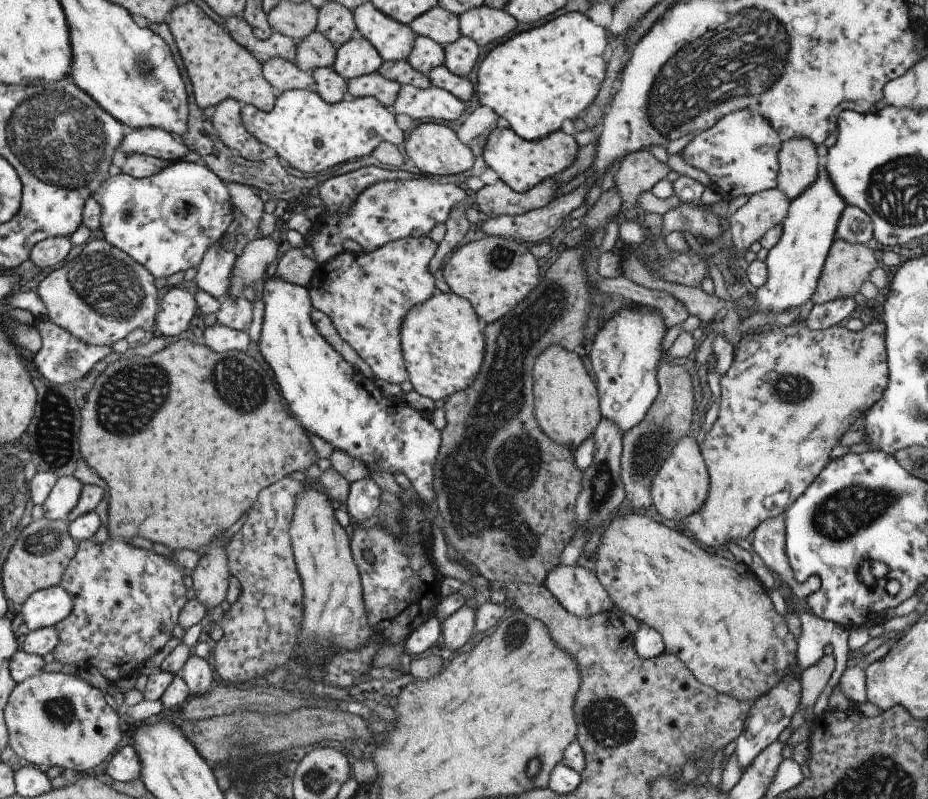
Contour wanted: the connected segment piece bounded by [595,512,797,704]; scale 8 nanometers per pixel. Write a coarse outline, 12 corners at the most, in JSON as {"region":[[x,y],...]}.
{"region":[[650,516],[595,574],[700,684],[751,704],[797,638],[750,567]]}

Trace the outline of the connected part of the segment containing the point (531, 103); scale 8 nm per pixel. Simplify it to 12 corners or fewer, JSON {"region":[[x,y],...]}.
{"region":[[577,11],[518,32],[476,94],[524,140],[594,103],[610,49]]}

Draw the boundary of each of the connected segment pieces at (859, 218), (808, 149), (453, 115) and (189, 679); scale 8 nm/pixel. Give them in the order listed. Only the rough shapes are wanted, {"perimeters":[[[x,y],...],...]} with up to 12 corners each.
{"perimeters":[[[846,206],[836,240],[864,244],[872,220],[858,206]],[[808,138],[782,142],[777,188],[792,200],[820,178]],[[402,85],[396,115],[455,121],[464,101],[439,87]],[[190,656],[177,673],[188,696],[212,692],[216,679],[211,664]]]}

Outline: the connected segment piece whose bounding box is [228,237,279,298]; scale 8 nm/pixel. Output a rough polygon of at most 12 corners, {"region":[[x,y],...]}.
{"region":[[250,241],[234,262],[228,295],[273,271],[278,245]]}

